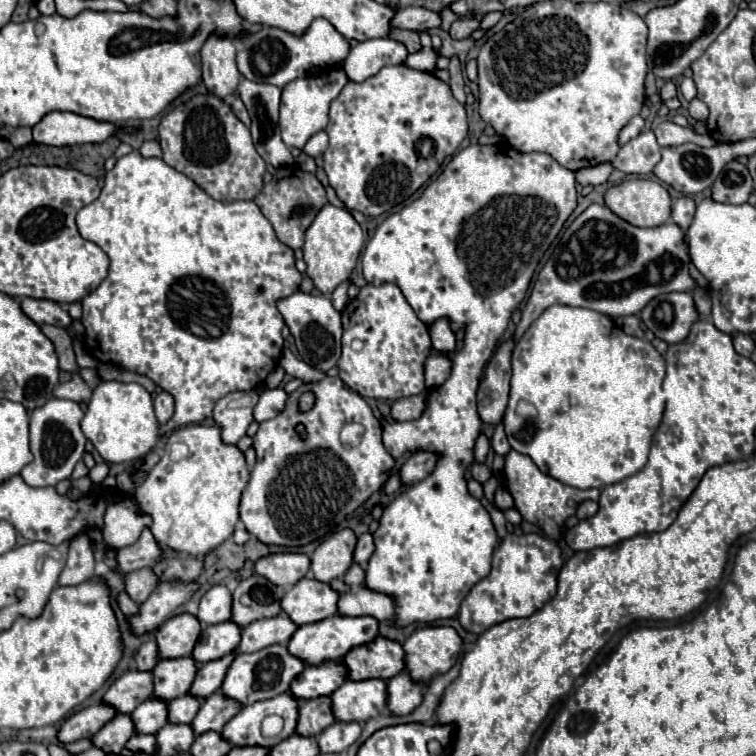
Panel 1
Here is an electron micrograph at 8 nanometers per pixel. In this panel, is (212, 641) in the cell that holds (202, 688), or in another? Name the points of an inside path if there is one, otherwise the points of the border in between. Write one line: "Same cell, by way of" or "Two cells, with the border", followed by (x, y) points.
Two cells, with the border (198, 663), (205, 664), (209, 661), (221, 660), (223, 657), (235, 653)

